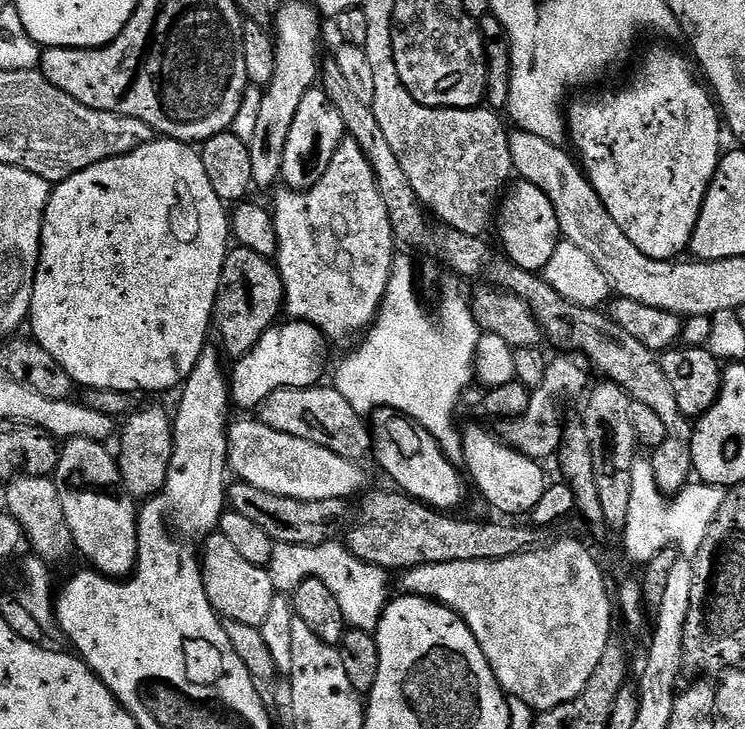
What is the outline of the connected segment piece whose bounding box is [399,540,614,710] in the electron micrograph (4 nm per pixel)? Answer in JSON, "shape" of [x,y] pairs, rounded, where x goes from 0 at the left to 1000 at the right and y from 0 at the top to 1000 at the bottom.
{"shape":[[[746,741],[694,763],[652,771],[593,771],[546,781],[536,811],[545,818],[573,818],[609,837],[642,875],[652,908],[663,919],[671,942],[686,957],[701,957],[715,974],[746,971],[781,952],[792,925],[808,904],[808,892],[823,877],[824,823],[816,819],[811,785],[795,757],[773,741]]]}

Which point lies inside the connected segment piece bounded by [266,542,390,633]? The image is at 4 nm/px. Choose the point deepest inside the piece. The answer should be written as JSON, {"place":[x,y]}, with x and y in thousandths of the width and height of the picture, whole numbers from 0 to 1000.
{"place":[486,808]}

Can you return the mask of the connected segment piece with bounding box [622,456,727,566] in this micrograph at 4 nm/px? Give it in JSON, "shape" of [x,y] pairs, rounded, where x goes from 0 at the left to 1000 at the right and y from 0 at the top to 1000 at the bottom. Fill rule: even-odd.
{"shape":[[[856,626],[847,646],[850,671],[846,672],[846,695],[835,731],[842,763],[858,776],[868,775],[894,752],[913,749],[917,764],[930,768],[946,742],[948,733],[973,687],[976,674],[958,664],[926,661],[902,684],[883,672],[878,661],[874,630]],[[915,745],[915,749],[913,748]]]}

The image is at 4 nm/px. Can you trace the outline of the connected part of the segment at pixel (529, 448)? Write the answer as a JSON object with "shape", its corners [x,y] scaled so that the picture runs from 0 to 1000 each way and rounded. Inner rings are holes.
{"shape":[[[746,486],[746,490],[740,490],[728,529],[713,534],[714,545],[711,546],[711,557],[706,557],[706,568],[701,568],[701,573],[690,573],[689,576],[667,580],[663,587],[667,599],[674,601],[677,608],[683,609],[690,617],[706,623],[706,628],[713,631],[734,634],[740,626],[742,630],[750,621],[752,610],[757,606],[757,590],[760,586],[758,578],[752,578],[752,553],[756,549],[765,547],[766,543],[780,542],[779,545],[783,545],[785,542],[787,534],[791,531],[788,509],[791,510],[791,506],[787,503],[787,494],[783,487]]]}

